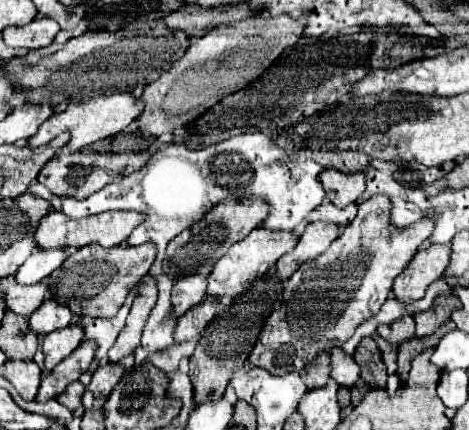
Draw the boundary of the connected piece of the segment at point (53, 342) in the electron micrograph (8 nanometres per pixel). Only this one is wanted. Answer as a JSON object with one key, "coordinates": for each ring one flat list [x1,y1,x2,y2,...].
{"coordinates":[[67,326,63,330,55,330,45,336,43,340,43,354,45,354,45,368,53,370,61,358,69,356,81,342,83,328]]}

